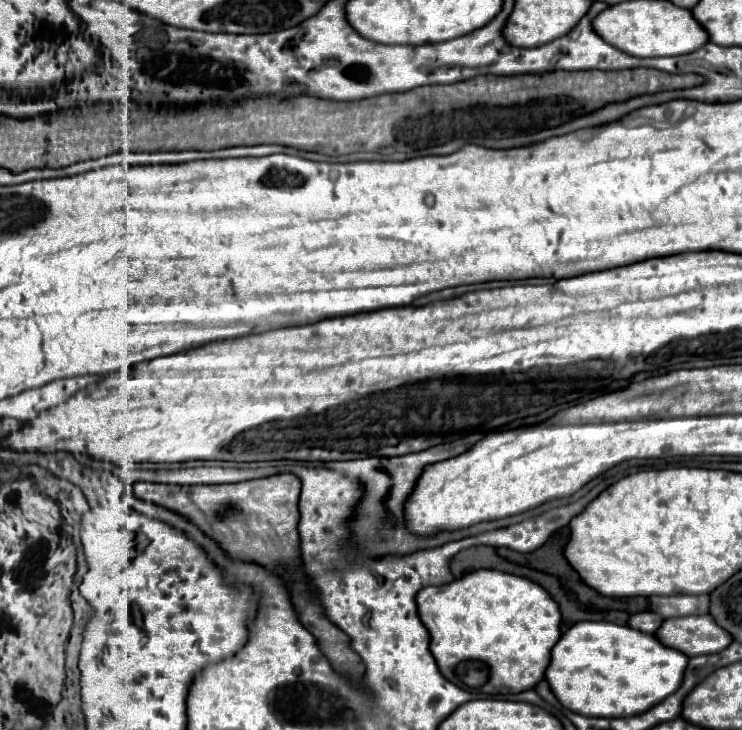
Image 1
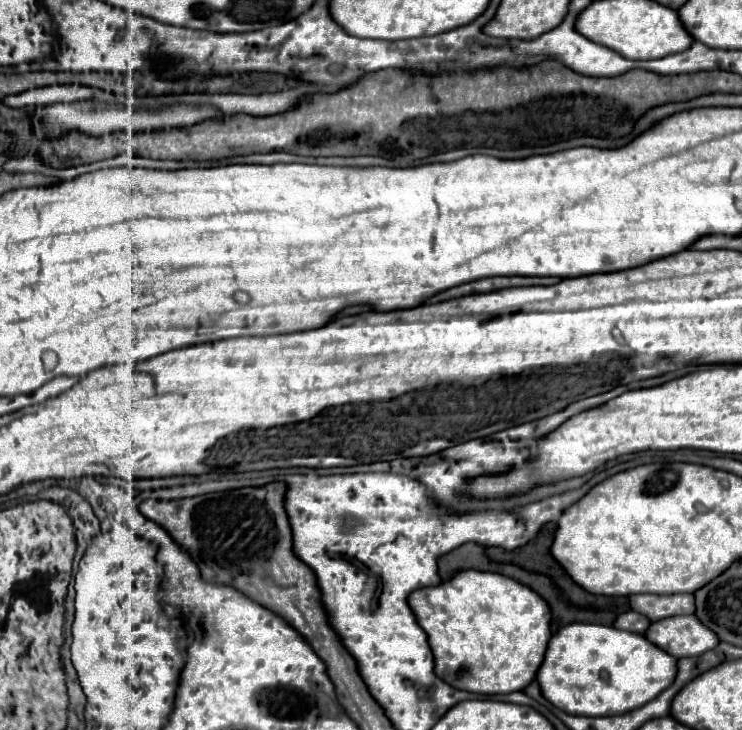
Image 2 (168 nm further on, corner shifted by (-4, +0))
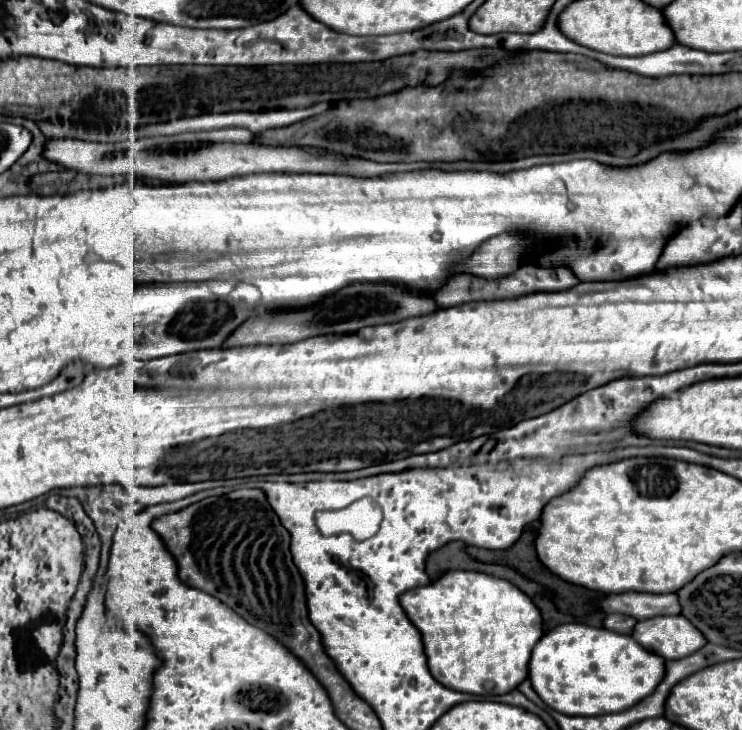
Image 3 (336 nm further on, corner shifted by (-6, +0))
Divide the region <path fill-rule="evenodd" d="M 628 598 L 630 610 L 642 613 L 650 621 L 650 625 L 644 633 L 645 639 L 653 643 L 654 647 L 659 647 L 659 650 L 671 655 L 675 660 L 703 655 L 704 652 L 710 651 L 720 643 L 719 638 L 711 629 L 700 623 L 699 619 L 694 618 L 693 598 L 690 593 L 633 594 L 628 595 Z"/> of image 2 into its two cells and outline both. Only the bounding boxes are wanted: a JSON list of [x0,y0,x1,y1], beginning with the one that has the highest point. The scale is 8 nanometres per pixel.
[[628,593,693,622],[644,614,720,660]]

